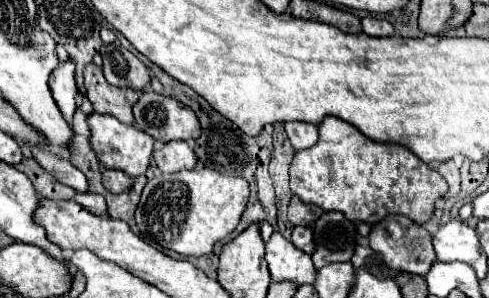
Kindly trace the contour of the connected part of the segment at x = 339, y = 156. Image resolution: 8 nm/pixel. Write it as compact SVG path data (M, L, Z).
M326 117L320 125L320 139L314 147L298 151L290 165L290 189L298 195L304 203L312 203L322 207L324 211L340 211L350 221L364 221L364 223L378 223L386 215L406 215L414 223L424 225L434 215L436 199L444 197L448 191L446 179L432 169L430 165L422 163L412 151L396 143L376 143L364 137L356 127L340 121L336 117Z

